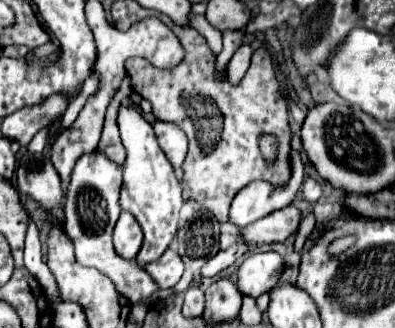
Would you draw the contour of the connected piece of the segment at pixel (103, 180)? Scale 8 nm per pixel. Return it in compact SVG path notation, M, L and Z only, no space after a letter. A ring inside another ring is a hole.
M98 150L80 156L70 174L70 186L66 190L64 232L74 244L76 260L82 266L98 268L102 274L110 276L110 280L116 284L116 290L134 304L154 294L158 286L136 260L124 260L122 256L116 254L112 246L112 230L122 212L120 202L118 202L120 188L122 188L122 166L120 164L112 162L104 152L98 152Z

